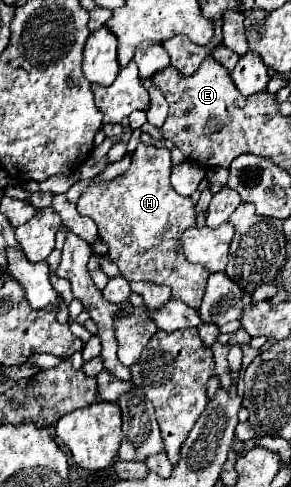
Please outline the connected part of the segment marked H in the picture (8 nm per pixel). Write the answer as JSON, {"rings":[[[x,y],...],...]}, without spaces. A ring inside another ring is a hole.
{"rings":[[[138,144],[128,172],[110,182],[90,182],[76,208],[98,226],[100,240],[108,246],[108,258],[120,268],[126,280],[148,280],[172,288],[172,298],[198,310],[208,270],[190,264],[182,250],[182,234],[194,228],[194,206],[170,186],[170,150],[152,144]]]}

